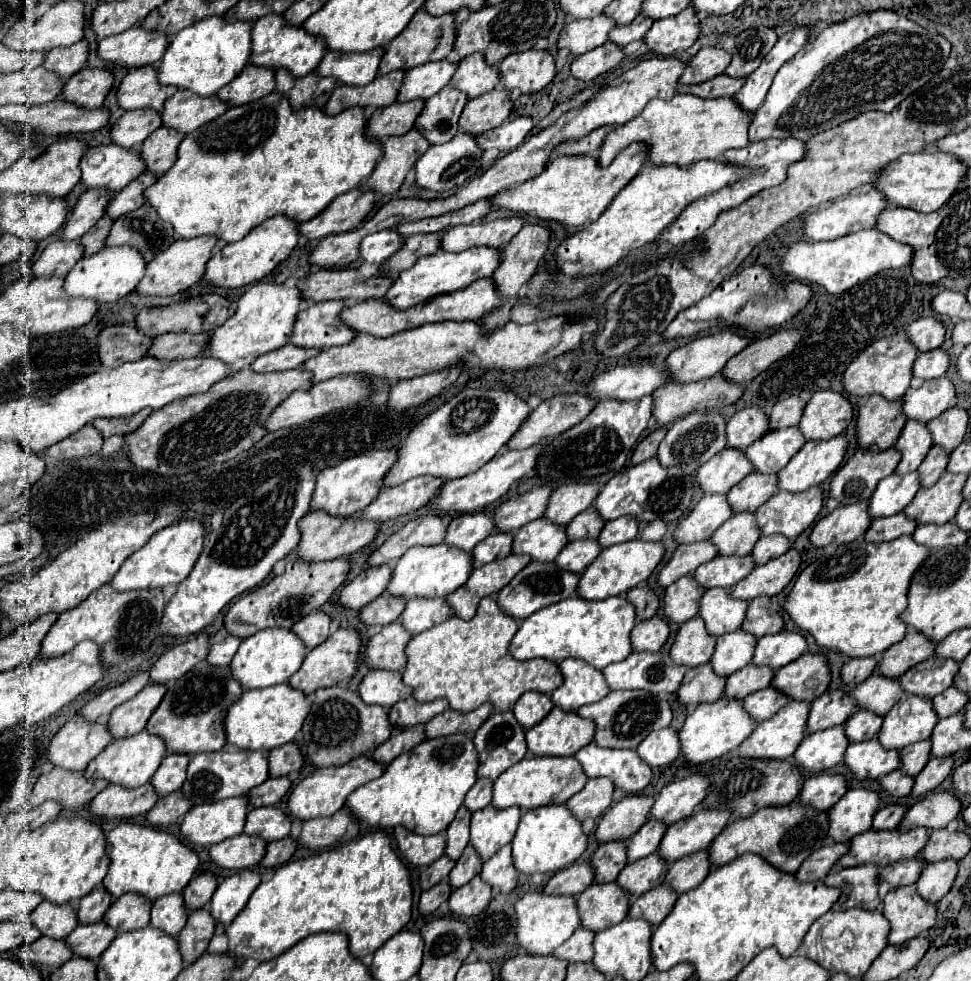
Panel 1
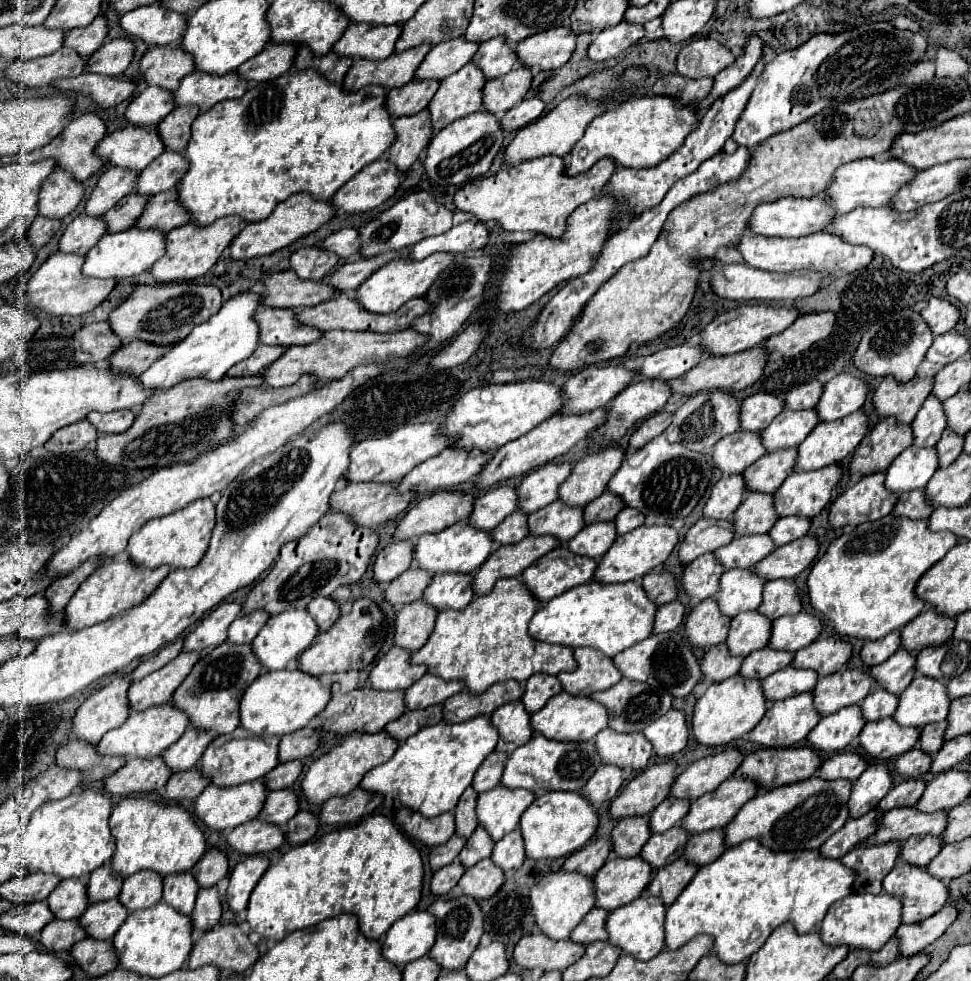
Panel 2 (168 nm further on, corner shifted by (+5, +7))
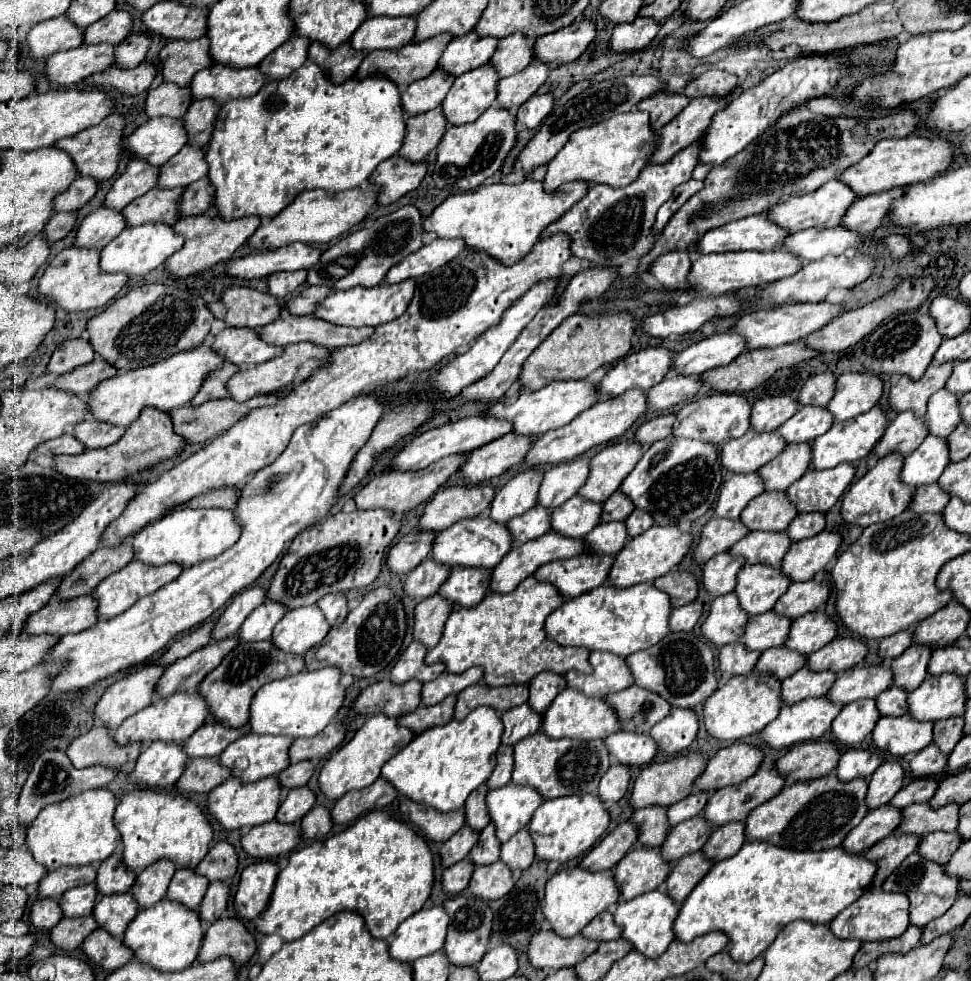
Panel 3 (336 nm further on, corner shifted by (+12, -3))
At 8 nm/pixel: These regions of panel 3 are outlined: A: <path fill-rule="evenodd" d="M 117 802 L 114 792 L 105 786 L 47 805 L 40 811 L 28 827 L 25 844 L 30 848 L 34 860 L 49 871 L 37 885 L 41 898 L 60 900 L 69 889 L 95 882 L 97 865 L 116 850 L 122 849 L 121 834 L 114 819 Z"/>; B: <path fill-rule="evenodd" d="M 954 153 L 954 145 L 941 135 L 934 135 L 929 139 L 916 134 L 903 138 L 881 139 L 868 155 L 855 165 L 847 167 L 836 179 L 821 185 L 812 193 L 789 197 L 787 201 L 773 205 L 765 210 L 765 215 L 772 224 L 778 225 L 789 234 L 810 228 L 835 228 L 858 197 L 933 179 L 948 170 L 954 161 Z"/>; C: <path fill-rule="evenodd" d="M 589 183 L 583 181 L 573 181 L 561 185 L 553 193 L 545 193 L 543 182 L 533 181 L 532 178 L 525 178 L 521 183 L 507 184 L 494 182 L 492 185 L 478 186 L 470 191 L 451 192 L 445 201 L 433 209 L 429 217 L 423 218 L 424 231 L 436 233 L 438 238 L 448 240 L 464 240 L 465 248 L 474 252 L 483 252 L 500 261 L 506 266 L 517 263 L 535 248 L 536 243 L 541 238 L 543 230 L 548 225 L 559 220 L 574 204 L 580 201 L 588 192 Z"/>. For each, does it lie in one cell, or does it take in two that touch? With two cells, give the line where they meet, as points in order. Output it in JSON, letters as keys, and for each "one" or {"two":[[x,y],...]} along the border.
{"A":{"two":[[96,865],[89,863],[85,866],[63,866],[49,872]]},"B":{"two":[[836,178],[845,183],[858,196]]},"C":"one"}

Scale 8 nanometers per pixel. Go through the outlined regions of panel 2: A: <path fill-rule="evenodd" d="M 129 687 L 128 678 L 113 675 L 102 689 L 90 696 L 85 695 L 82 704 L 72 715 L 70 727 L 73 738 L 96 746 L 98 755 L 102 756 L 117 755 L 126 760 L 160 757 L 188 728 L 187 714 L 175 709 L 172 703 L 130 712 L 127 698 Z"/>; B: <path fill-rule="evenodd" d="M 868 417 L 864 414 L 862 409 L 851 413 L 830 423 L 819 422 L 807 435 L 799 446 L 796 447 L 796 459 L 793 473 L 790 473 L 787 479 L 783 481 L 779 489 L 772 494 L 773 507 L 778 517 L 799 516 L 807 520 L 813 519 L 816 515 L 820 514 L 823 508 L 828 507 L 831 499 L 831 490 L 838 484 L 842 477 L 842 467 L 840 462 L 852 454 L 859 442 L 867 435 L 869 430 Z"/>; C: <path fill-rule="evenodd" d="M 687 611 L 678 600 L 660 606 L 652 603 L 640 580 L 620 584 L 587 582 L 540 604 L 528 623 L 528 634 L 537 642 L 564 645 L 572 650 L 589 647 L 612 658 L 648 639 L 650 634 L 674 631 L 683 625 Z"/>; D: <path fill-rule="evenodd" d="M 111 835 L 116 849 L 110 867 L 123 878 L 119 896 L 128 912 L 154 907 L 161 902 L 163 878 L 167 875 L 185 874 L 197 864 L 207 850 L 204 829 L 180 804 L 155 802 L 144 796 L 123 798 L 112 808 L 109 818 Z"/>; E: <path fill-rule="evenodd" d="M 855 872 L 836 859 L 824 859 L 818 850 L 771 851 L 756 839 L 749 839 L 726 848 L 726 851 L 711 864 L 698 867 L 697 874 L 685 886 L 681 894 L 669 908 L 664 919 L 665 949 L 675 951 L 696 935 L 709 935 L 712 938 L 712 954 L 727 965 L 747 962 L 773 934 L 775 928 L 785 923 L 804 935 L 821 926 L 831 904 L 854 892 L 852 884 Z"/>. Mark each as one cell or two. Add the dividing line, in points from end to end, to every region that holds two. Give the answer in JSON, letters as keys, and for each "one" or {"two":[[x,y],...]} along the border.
{"A":{"two":[[130,712],[118,727],[109,730],[96,745]]},"B":{"two":[[839,464],[828,464],[813,470],[794,470]]},"C":{"two":[[658,606],[653,616],[651,633]]},"D":{"two":[[162,878],[153,870],[146,869],[134,872],[123,880]]},"E":"one"}

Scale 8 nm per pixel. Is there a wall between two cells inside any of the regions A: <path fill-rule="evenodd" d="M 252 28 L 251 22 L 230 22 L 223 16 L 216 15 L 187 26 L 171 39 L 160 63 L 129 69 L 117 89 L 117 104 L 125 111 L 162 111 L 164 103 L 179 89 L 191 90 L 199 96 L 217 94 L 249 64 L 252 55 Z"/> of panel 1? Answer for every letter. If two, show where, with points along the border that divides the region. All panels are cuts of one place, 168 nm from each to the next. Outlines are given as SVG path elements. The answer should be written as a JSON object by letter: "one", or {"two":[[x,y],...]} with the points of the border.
{"A":{"two":[[158,64],[158,80],[164,84],[175,85],[178,89]]}}

